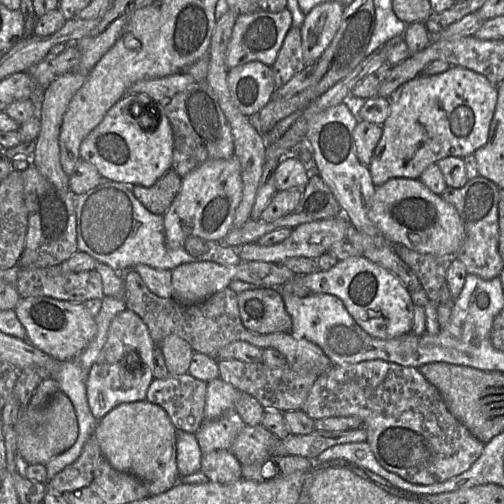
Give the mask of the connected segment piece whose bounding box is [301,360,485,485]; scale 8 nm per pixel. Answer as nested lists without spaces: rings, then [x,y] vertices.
[[[382,360],[332,366],[318,377],[301,411],[313,420],[359,417],[379,464],[413,484],[431,485],[462,474],[485,446],[448,411],[438,390],[418,369]]]

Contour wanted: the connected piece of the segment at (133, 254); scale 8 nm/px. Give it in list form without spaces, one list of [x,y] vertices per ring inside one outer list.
[[[107,178],[93,189],[75,196],[77,216],[77,248],[117,272],[145,264],[155,269],[170,270],[194,262],[210,261],[220,265],[242,262],[237,249],[221,242],[211,242],[209,250],[201,256],[190,255],[184,247],[171,249],[166,244],[163,215],[151,213],[133,194],[133,186]]]

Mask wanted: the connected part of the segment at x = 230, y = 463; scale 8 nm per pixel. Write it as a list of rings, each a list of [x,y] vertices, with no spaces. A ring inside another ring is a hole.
[[[215,450],[202,455],[200,471],[208,481],[232,484],[241,477],[241,464],[230,450]]]

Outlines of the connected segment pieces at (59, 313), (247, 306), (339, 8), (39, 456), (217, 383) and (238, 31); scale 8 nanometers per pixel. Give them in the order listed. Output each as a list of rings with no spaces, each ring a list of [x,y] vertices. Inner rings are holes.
[[[48,296],[29,297],[20,300],[15,312],[26,330],[27,340],[59,362],[77,357],[97,334],[95,317],[81,302],[70,302]]]
[[[255,288],[237,294],[243,326],[255,334],[290,333],[292,320],[283,297],[273,289]]]
[[[337,1],[321,3],[305,15],[301,26],[305,66],[313,66],[334,38],[345,6]]]
[[[58,391],[43,407],[24,407],[16,424],[17,454],[26,464],[46,465],[52,458],[71,448],[79,433],[77,415],[73,403],[62,391]]]
[[[217,378],[207,383],[204,421],[215,420],[235,410],[241,391]]]
[[[285,8],[271,13],[255,10],[238,15],[227,45],[225,62],[228,69],[251,61],[259,61],[270,67],[274,64],[289,29],[293,26],[291,12]]]

